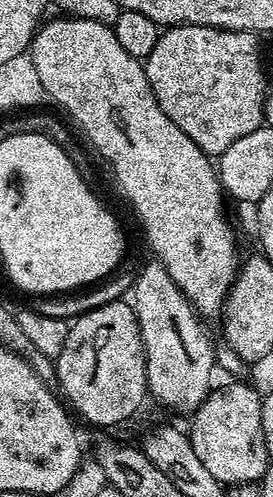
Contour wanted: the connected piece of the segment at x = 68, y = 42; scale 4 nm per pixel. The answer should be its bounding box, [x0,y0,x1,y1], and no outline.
[30,17,242,317]

